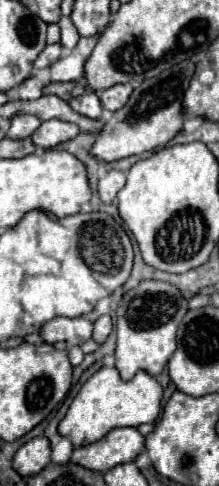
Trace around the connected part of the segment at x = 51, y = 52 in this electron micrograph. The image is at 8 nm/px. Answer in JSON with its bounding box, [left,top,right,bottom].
[34,43,62,69]

